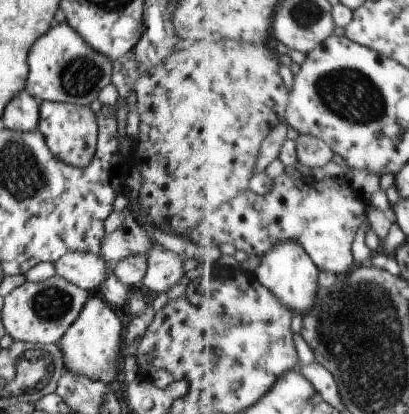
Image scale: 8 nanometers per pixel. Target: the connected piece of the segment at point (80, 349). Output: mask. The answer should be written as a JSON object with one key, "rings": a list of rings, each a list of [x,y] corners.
{"rings":[[[97,293],[92,294],[76,321],[64,332],[60,344],[64,370],[88,377],[92,381],[110,384],[118,375],[123,360],[123,336],[125,318],[112,310]]]}

